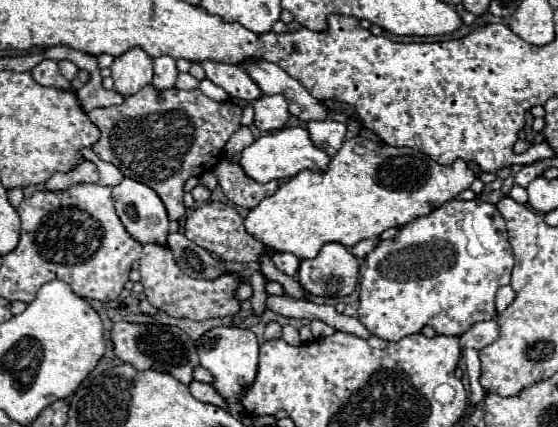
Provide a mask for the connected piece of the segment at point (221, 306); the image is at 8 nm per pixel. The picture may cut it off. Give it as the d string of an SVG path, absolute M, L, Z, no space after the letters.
M146 244L142 248L142 258L140 258L140 276L142 276L142 286L144 294L150 300L152 306L158 310L164 310L168 316L174 318L190 318L190 320L208 320L208 318L222 318L222 316L232 316L240 310L240 302L234 298L234 290L240 286L234 274L220 276L218 280L194 280L186 276L168 246L160 244Z

